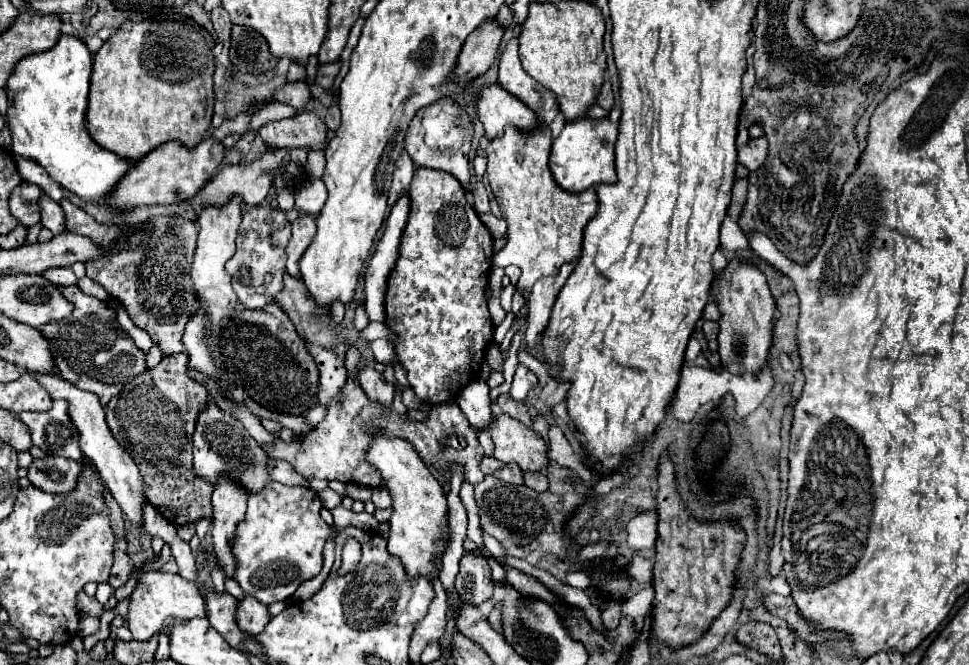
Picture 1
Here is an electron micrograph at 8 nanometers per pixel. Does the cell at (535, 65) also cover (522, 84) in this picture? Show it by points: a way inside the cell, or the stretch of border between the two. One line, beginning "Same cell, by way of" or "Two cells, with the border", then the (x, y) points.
Two cells, with the border (518, 39), (519, 58), (524, 71), (545, 88), (555, 93), (560, 112)

